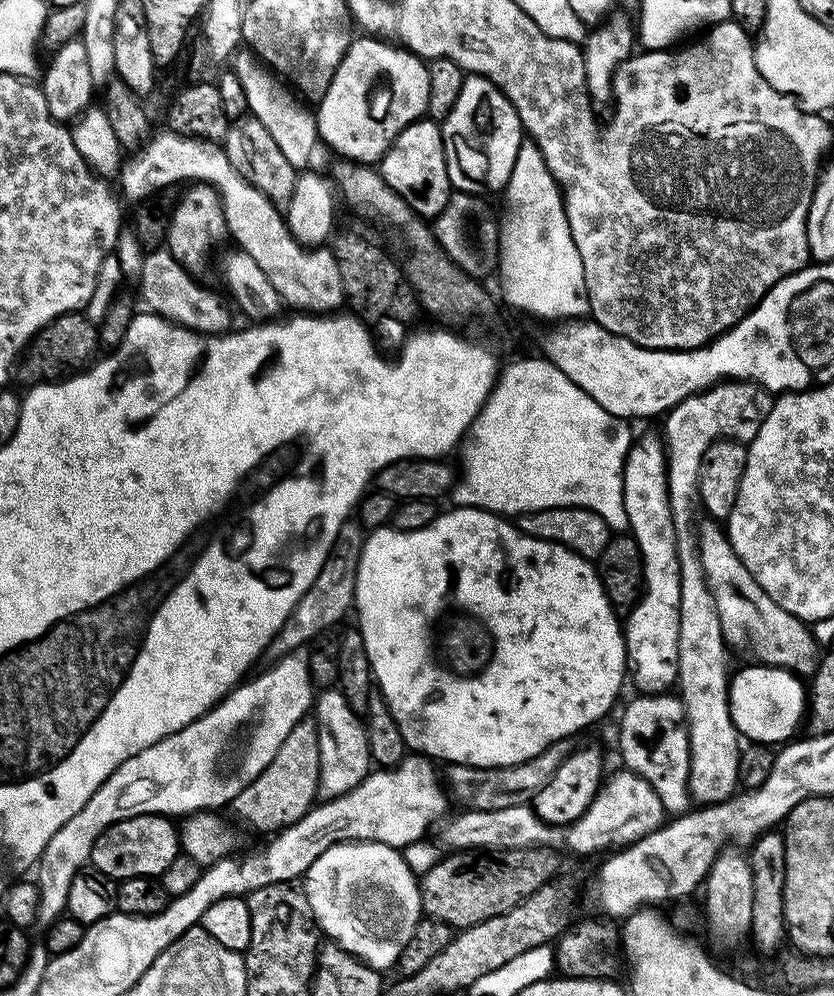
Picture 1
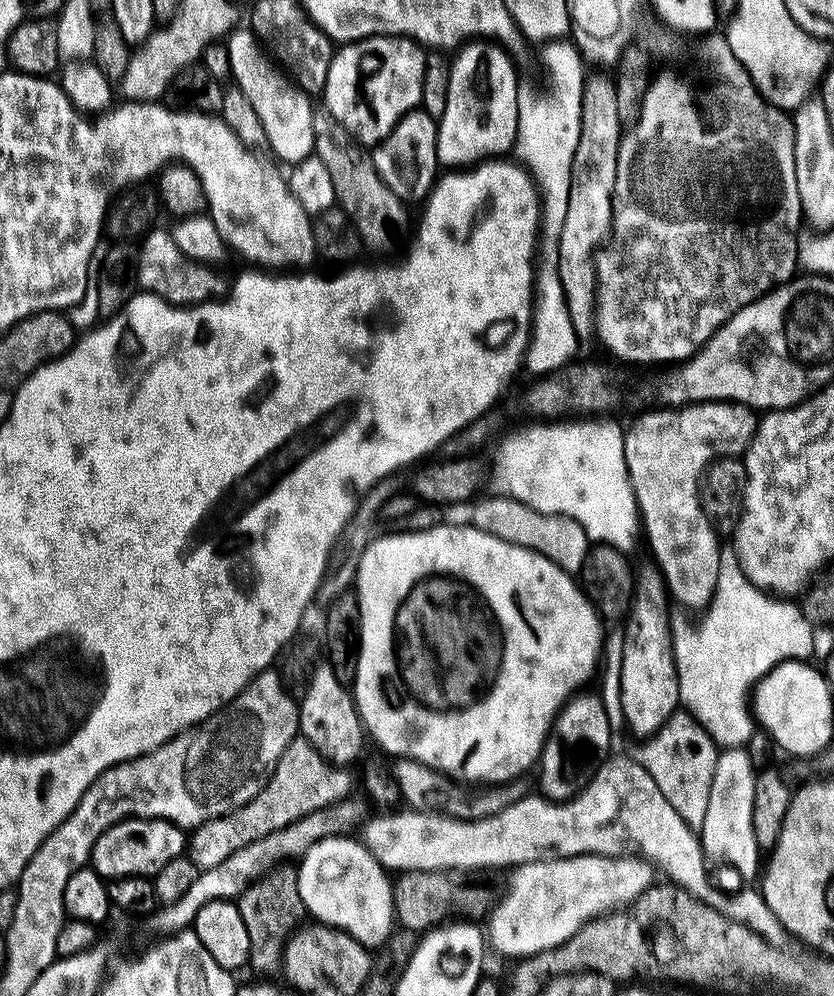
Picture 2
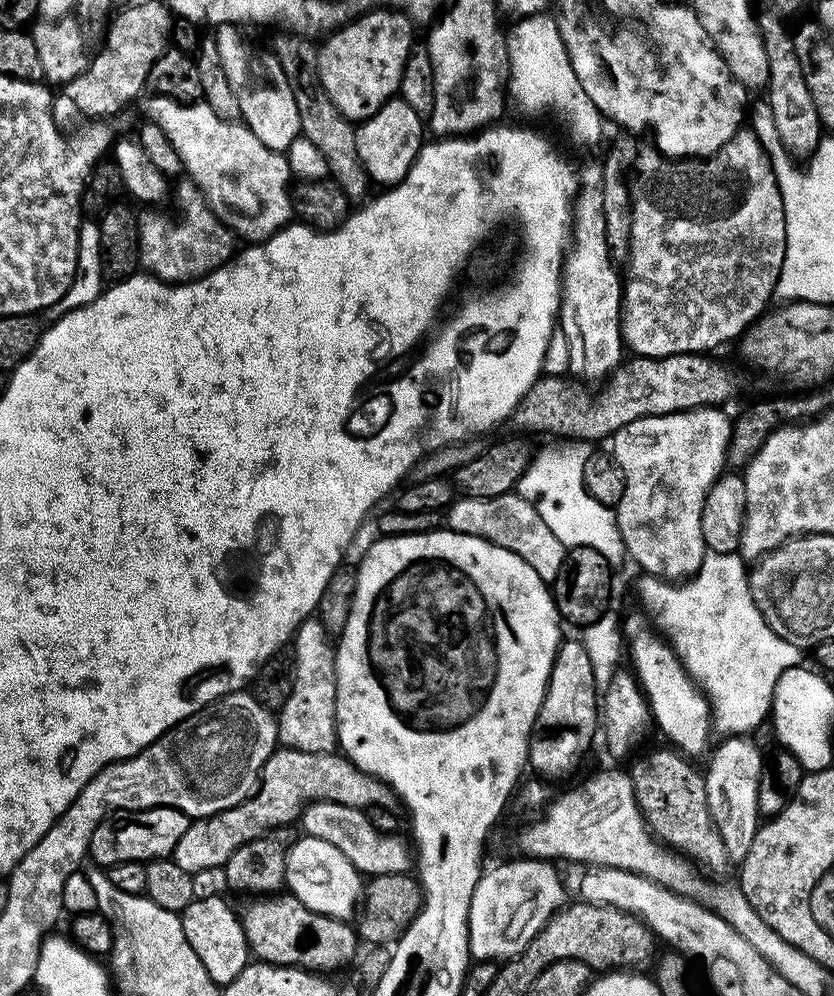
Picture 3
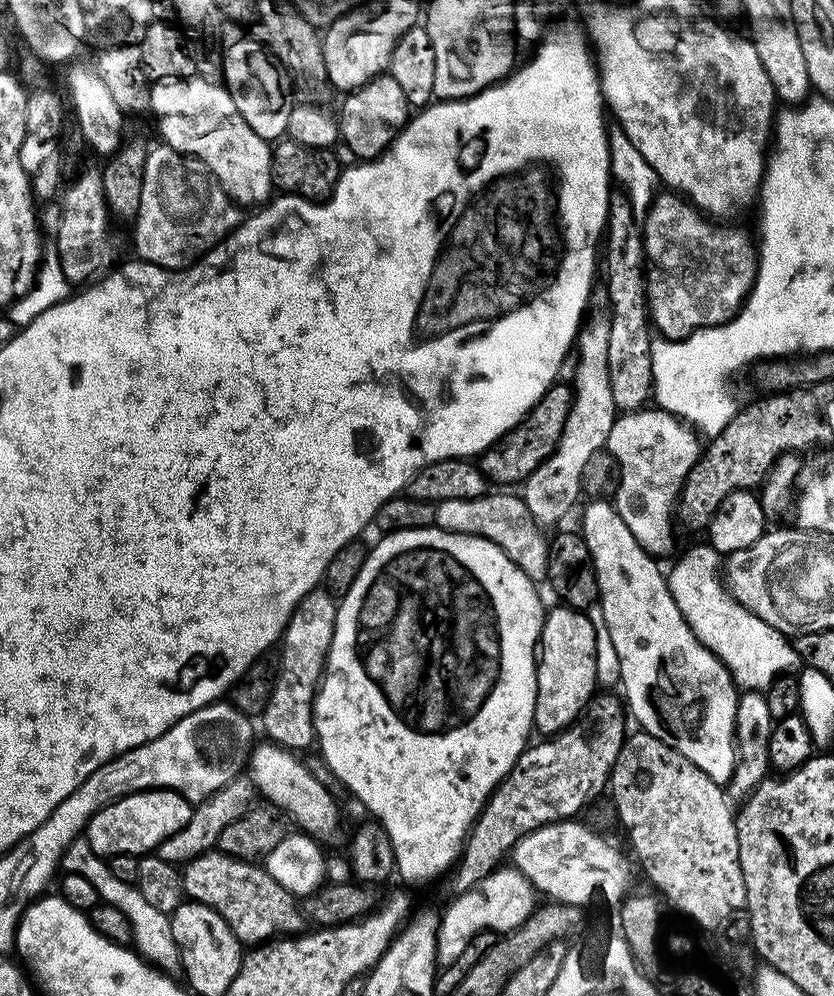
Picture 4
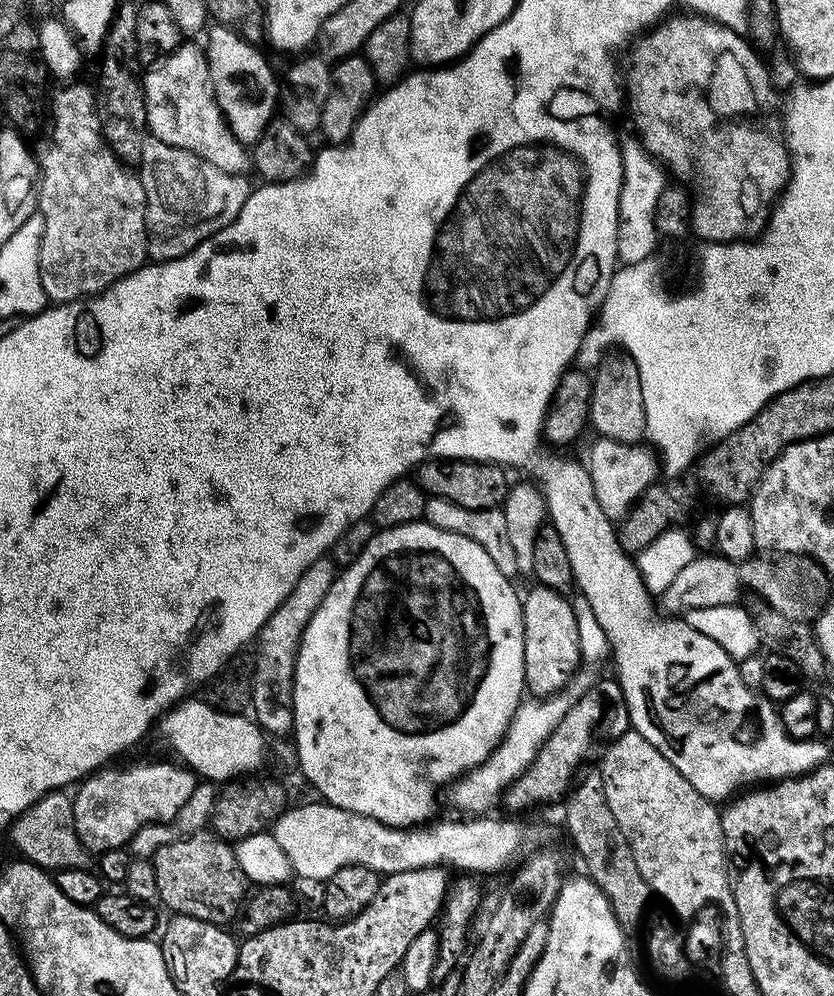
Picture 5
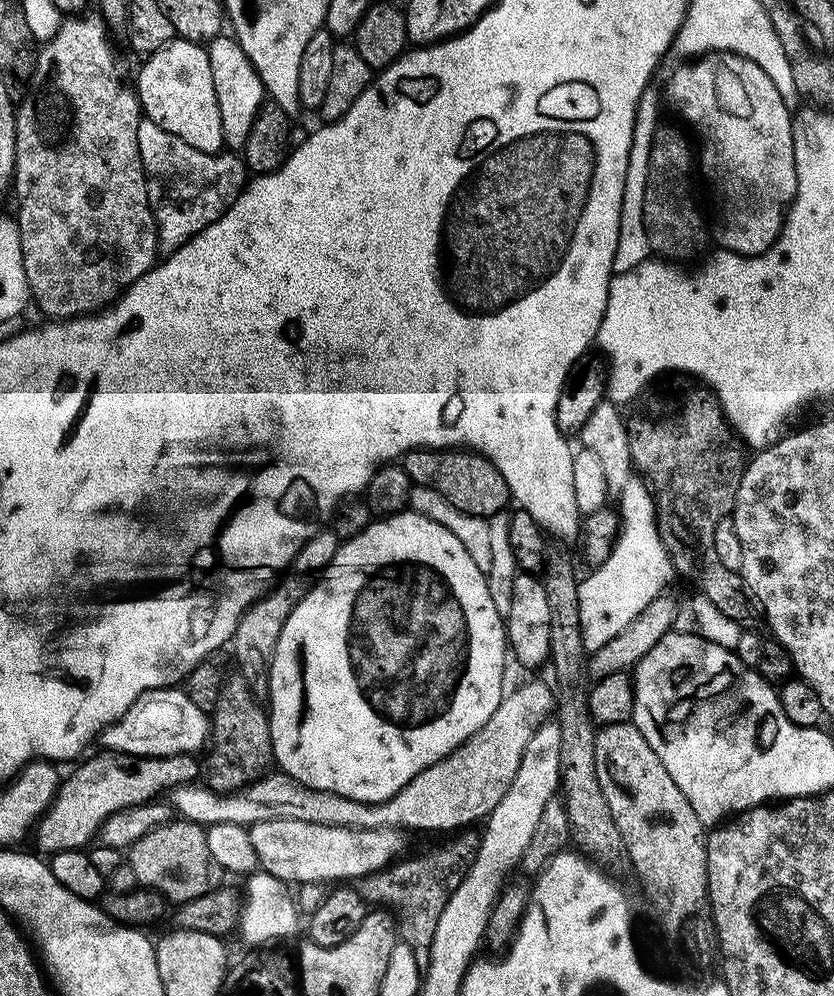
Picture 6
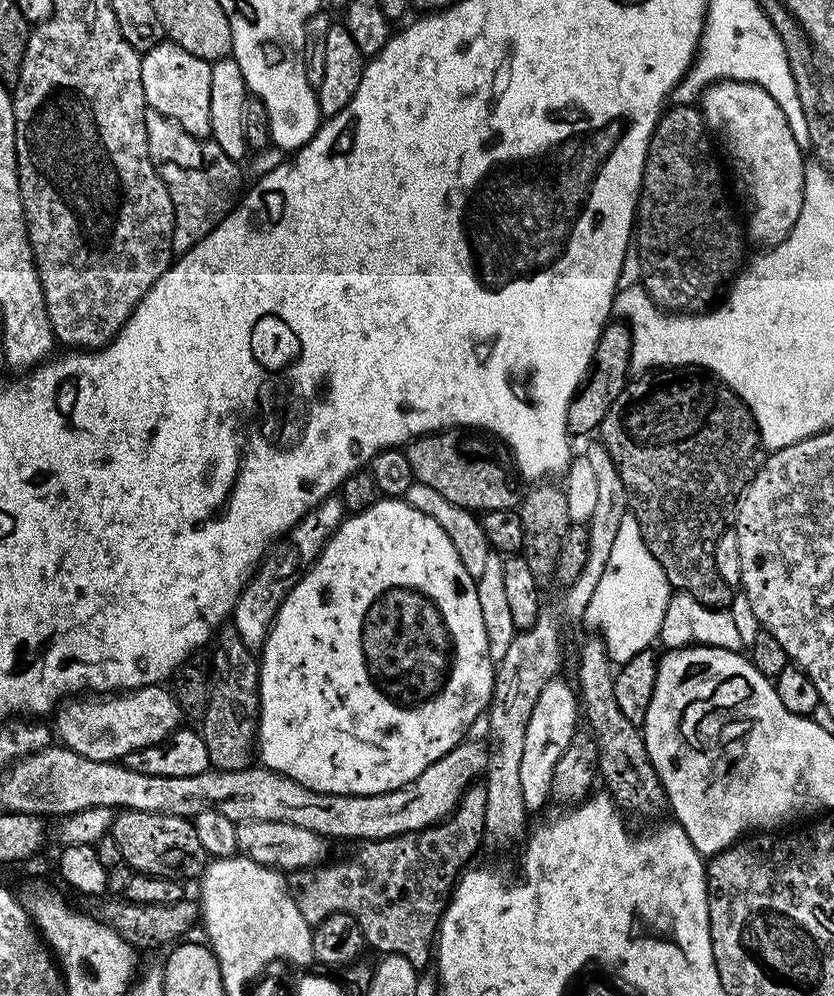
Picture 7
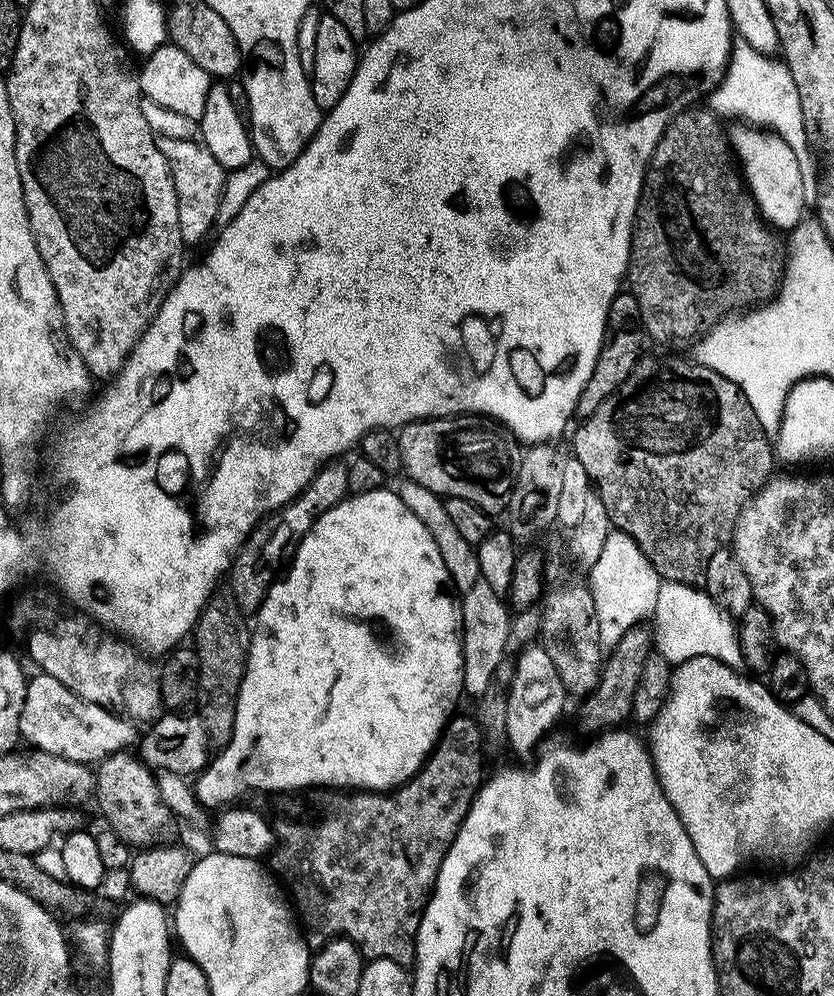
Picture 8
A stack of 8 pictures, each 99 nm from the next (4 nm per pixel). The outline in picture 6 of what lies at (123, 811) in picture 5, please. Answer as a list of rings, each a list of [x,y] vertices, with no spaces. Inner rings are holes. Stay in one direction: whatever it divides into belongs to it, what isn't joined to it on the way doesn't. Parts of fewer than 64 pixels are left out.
[[[107,750],[101,753],[101,756],[96,756],[93,760],[80,762],[85,764],[77,763],[77,768],[69,776],[67,773],[61,783],[51,808],[40,818],[34,829],[34,840],[36,836],[36,844],[41,848],[41,853],[87,849],[97,839],[100,828],[110,817],[139,804],[153,803],[162,797],[160,795],[163,792],[165,795],[182,784],[197,783],[202,776],[201,761],[199,764],[197,757],[192,754],[134,757]]]

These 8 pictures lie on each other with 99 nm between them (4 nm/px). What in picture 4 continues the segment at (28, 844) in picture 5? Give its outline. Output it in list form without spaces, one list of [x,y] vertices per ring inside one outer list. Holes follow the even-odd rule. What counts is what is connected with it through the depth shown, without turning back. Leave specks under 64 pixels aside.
[[[77,838],[73,844],[64,849],[62,868],[64,872],[82,874],[82,878],[87,878],[94,886],[94,890],[98,890],[103,903],[109,904],[110,907],[117,907],[125,915],[132,931],[131,943],[135,951],[149,965],[168,974],[172,974],[175,968],[181,967],[180,948],[174,942],[170,916],[158,910],[157,907],[150,906],[150,902],[143,897],[136,884],[127,884],[122,882],[122,878],[114,878],[114,874],[110,874],[108,869],[107,859],[103,856],[96,856],[94,850],[90,850],[87,839]]]

